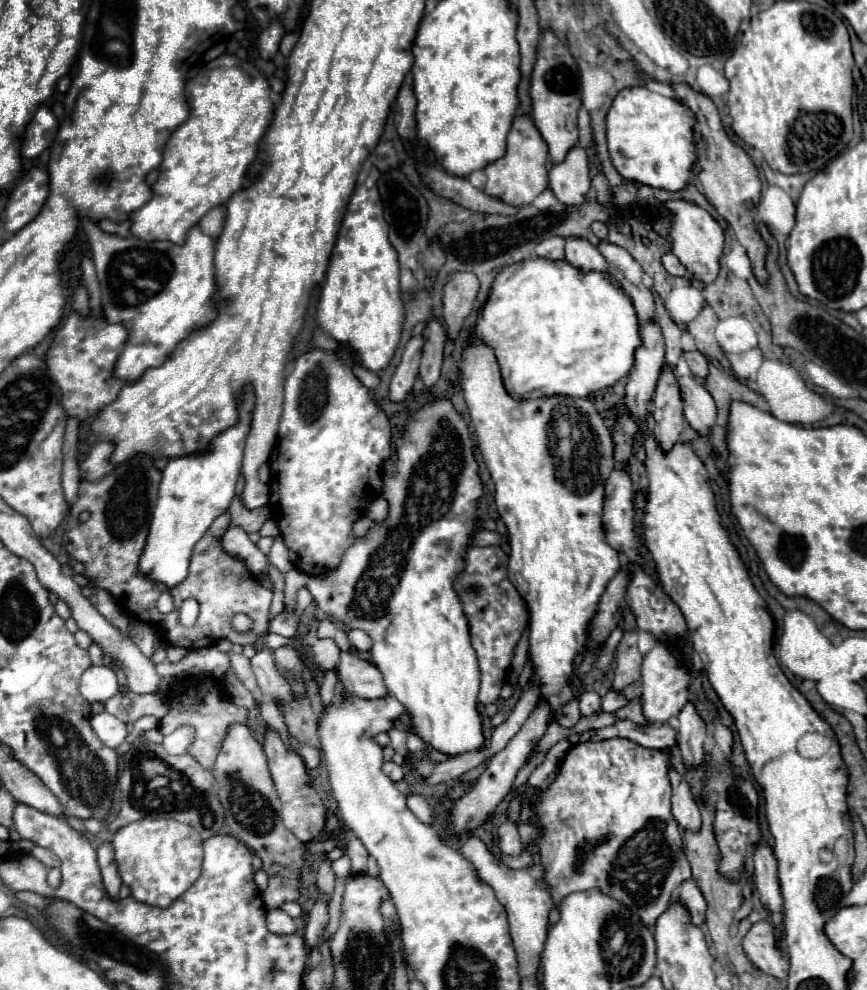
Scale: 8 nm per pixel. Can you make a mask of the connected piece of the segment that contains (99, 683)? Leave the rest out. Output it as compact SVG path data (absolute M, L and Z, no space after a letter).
M89 666L81 676L79 690L81 696L91 704L107 702L111 696L119 692L115 670L111 666Z

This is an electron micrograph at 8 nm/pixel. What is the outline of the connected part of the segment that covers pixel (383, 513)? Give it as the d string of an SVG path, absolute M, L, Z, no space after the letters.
M381 497L375 498L365 511L365 515L372 520L382 521L388 514L387 501Z

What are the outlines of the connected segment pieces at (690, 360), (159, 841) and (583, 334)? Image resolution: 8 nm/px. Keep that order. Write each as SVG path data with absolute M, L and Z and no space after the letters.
M693 350L693 352L685 352L683 354L685 356L685 360L687 360L687 364L689 364L689 368L691 368L691 372L697 376L697 378L705 378L707 374L709 374L709 366L707 366L707 358L701 354L701 352L697 352L697 350Z
M141 818L137 822L131 822L123 828L119 828L111 838L121 882L131 890L131 896L135 900L155 906L155 908L169 908L199 878L201 864L203 864L201 844L203 844L203 840L197 834L197 830L193 830L189 824L183 824L177 820L167 820L167 818Z
M541 256L521 260L495 278L473 332L493 346L505 388L513 398L537 398L545 394L583 398L609 388L629 374L635 350L643 344L631 298L605 272L583 272L567 260L547 260Z

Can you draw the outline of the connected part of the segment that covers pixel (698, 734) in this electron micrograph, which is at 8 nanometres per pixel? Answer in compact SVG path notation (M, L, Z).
M687 702L685 708L679 712L679 732L677 744L681 748L683 760L687 766L699 766L703 762L703 740L705 740L705 720L699 716L695 702Z

